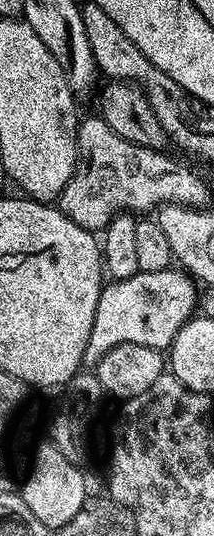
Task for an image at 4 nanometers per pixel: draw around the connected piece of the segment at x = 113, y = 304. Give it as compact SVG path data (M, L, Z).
M180 268L146 274L139 272L130 278L110 281L102 285L99 304L95 304L95 320L85 345L84 361L95 364L111 348L128 342L168 351L179 328L194 317L198 306L198 283Z

